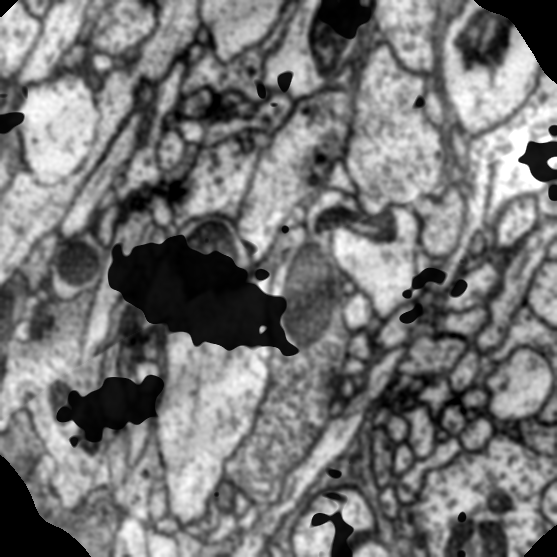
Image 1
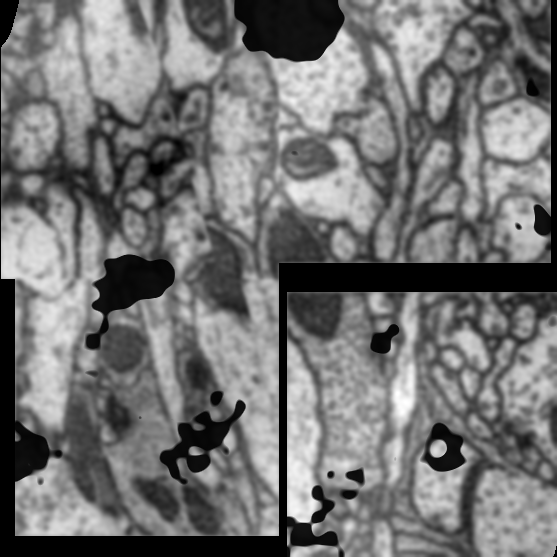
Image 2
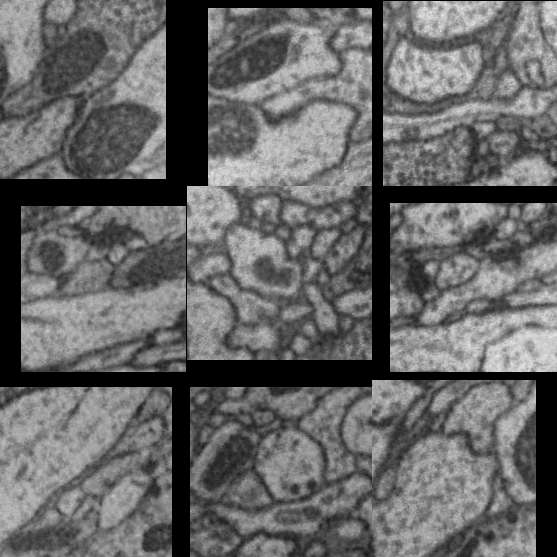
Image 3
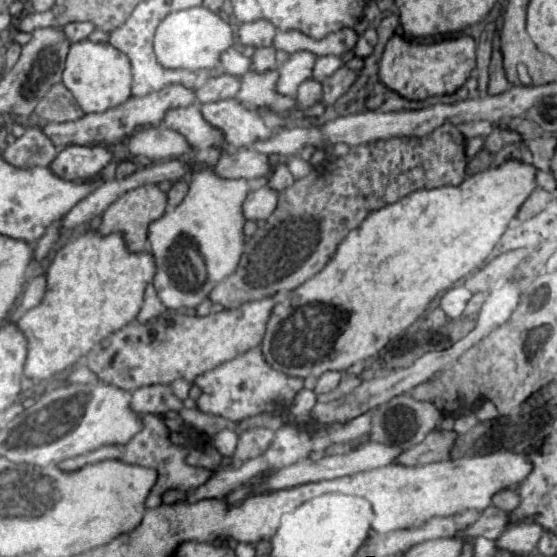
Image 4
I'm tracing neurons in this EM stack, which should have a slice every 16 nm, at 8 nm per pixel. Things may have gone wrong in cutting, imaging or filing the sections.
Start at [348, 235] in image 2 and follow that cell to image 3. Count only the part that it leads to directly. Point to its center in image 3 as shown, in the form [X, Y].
[59, 11]

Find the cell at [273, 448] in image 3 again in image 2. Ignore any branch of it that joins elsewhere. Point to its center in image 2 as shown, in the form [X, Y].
[515, 131]

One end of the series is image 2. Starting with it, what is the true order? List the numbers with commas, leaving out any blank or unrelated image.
2, 1, 4, 3

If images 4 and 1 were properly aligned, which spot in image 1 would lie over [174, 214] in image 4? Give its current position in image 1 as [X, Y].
[412, 247]

